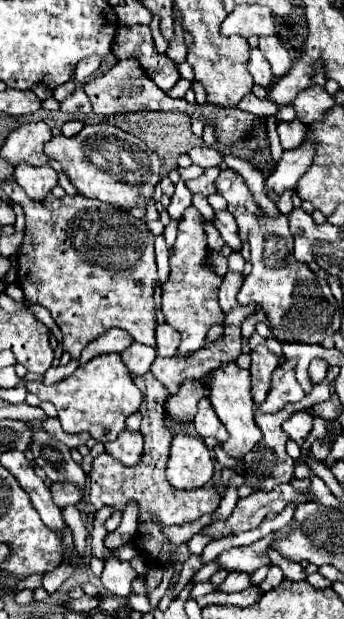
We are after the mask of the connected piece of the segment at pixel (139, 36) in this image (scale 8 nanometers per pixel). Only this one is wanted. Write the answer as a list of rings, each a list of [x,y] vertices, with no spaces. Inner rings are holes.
[[[121,25],[113,39],[113,53],[119,61],[129,57],[137,59],[139,67],[161,91],[169,91],[181,79],[175,63],[155,49],[149,25]]]

